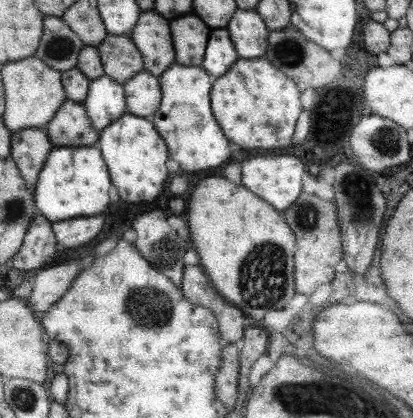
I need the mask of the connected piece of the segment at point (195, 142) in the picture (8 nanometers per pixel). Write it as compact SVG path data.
M170 64L170 67L158 76L162 97L157 110L150 119L155 128L159 128L159 136L163 136L163 140L167 140L167 148L171 148L171 160L177 162L181 166L181 170L185 170L185 172L217 168L219 164L223 164L229 158L229 142L221 134L221 128L217 126L215 118L211 116L211 110L209 110L211 82L209 82L209 76L203 70L205 69L201 66Z

